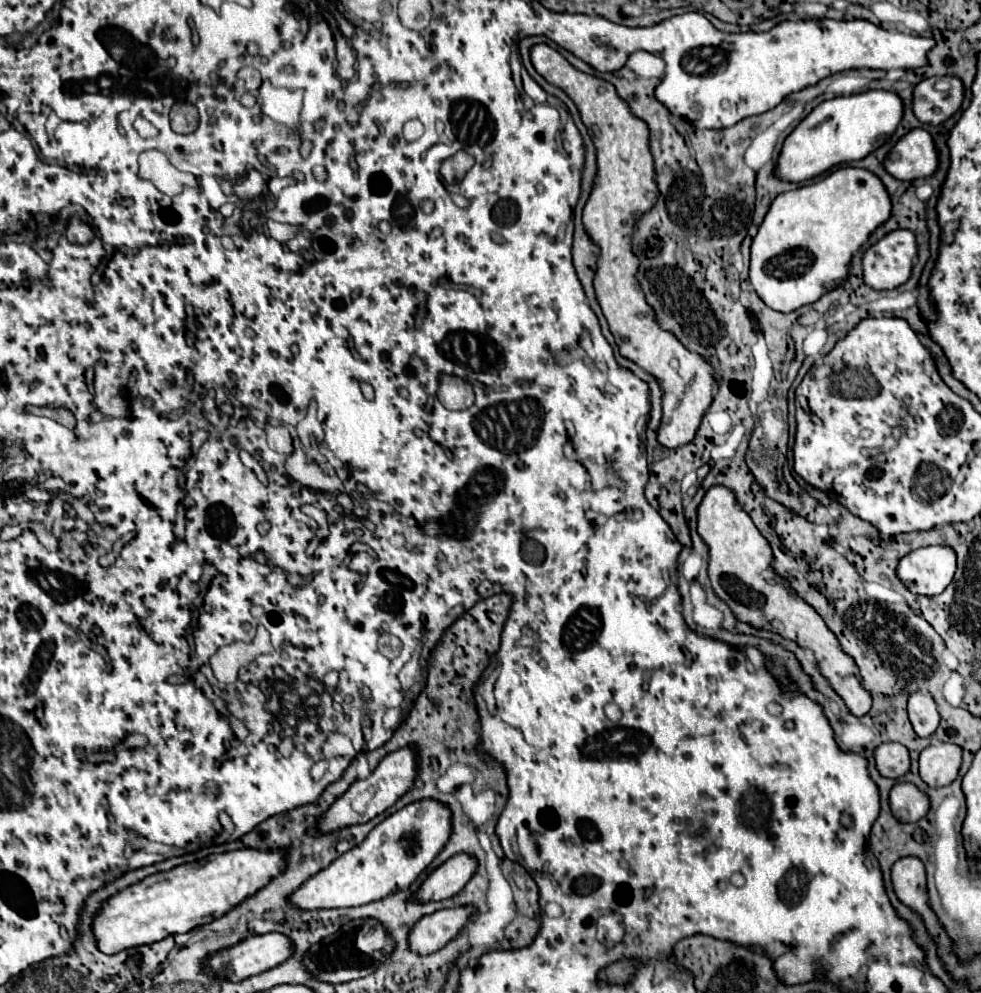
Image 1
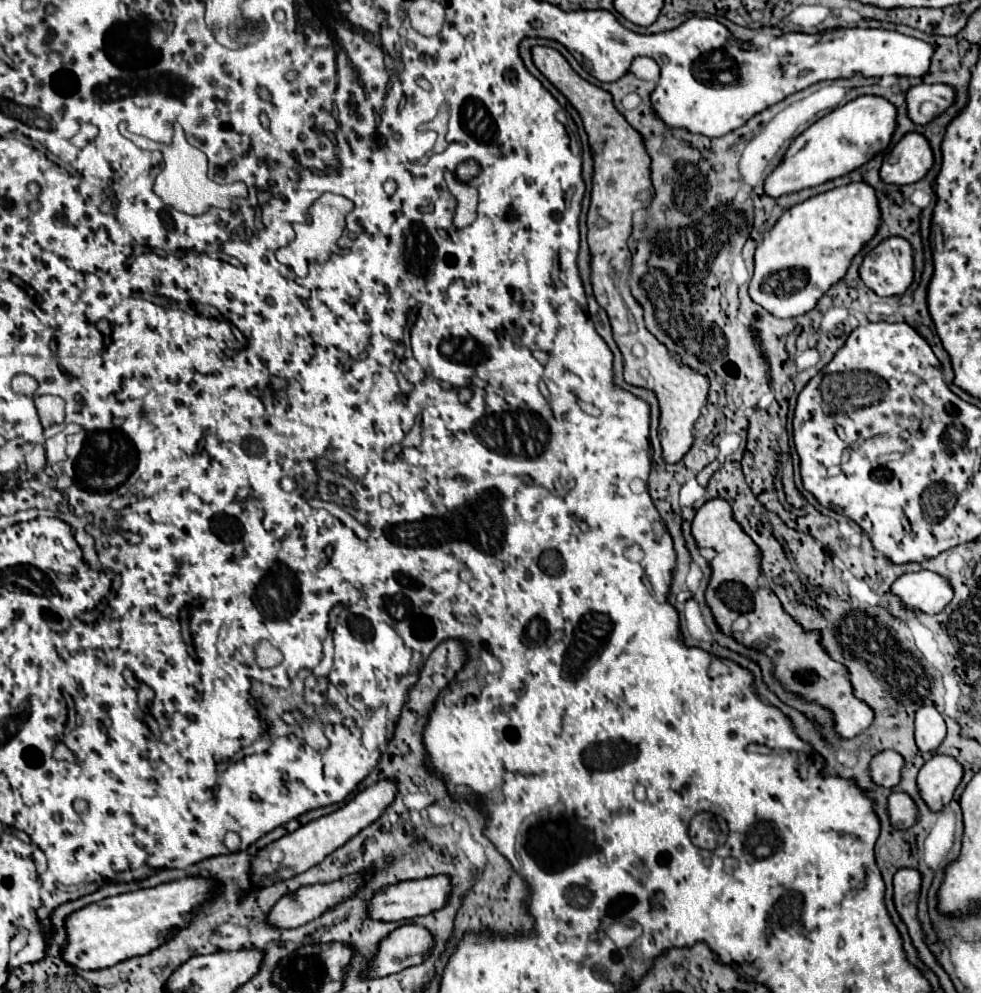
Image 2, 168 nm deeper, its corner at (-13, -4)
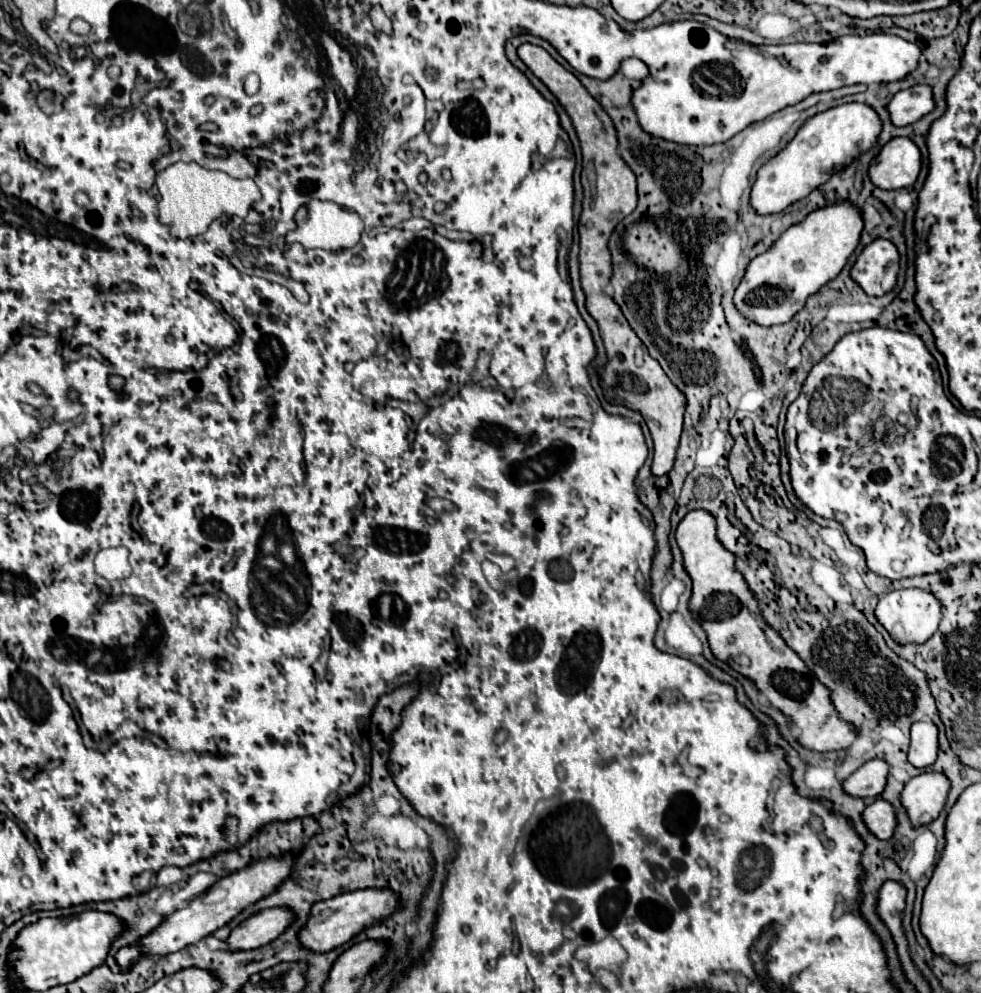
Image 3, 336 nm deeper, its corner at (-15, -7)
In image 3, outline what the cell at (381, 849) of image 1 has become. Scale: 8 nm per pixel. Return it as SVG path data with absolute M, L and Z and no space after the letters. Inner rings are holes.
M270 908L252 914L252 918L246 918L242 924L232 928L230 936L226 938L228 950L242 952L266 946L286 930L292 918L294 918L292 912L286 908Z

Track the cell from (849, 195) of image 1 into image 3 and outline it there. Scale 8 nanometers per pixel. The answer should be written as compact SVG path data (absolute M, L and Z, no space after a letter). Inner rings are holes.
M838 202L822 210L814 210L804 222L790 226L776 244L756 256L734 292L734 306L740 314L750 316L760 326L774 326L792 320L804 308L810 294L840 274L846 260L860 242L862 214L850 202Z

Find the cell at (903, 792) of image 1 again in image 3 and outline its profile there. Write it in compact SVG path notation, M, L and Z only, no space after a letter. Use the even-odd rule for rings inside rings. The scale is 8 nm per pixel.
M880 798L866 806L866 810L862 812L862 820L878 840L888 840L896 828L894 808Z

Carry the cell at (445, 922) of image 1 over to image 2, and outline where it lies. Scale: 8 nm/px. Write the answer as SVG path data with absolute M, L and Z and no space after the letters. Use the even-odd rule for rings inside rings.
M416 923L402 925L380 943L378 957L374 959L366 975L384 977L406 967L424 963L430 957L434 943L434 935L426 927Z

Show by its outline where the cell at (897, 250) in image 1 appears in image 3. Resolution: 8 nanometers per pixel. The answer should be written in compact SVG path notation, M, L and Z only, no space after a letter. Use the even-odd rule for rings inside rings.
M874 240L856 258L850 276L868 296L884 296L896 286L898 250L888 240Z

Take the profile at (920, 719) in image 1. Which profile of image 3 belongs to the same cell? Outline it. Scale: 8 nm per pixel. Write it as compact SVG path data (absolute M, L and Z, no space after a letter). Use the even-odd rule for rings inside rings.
M914 722L910 728L910 748L908 762L916 768L928 768L938 754L938 728L928 722Z

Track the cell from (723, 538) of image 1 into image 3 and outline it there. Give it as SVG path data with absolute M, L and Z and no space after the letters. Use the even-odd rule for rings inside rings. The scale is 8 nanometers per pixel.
M706 510L688 512L676 528L676 542L684 556L684 570L692 578L690 614L704 628L712 654L748 678L756 690L788 718L800 746L814 752L850 748L858 736L854 726L838 718L830 690L808 672L796 652L762 620L756 598L748 590L742 574L734 570L734 554L724 550L716 540L714 518Z

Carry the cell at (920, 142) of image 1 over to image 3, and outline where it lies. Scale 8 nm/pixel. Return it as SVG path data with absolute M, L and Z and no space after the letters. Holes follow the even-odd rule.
M892 138L870 162L868 176L882 190L908 188L918 178L920 158L920 150L910 138Z

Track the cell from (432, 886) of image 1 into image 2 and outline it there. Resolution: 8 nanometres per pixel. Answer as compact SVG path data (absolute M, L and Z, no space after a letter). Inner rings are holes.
M436 875L436 877L420 879L420 881L404 881L376 893L368 905L368 911L372 919L382 919L382 921L402 921L402 919L412 919L418 915L428 915L432 911L442 909L448 903L452 887L454 885L450 875Z

